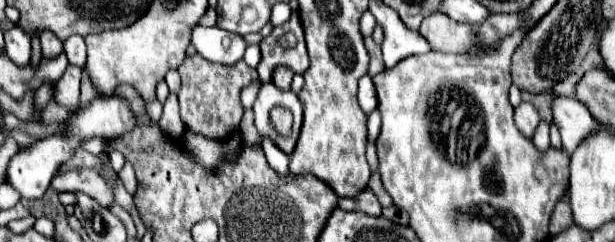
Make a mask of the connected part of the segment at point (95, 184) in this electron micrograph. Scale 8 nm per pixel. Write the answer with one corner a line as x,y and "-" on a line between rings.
98,167
76,169
60,173
52,179
52,187
56,191
82,191
94,197
102,207
110,207
114,203
114,189
112,185
100,175

